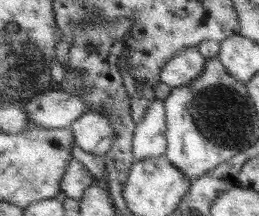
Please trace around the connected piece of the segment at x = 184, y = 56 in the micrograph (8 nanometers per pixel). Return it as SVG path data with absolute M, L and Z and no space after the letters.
M191 46L166 63L161 70L161 82L170 88L189 86L189 82L196 80L206 67L207 58L202 56L198 46Z

